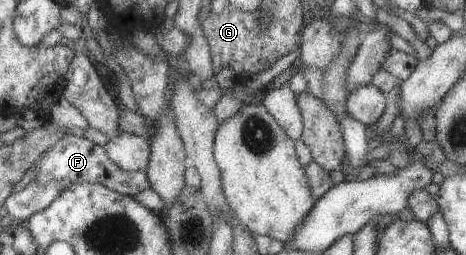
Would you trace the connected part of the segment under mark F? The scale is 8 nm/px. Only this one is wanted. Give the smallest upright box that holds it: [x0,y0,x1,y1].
[30,131,150,196]

